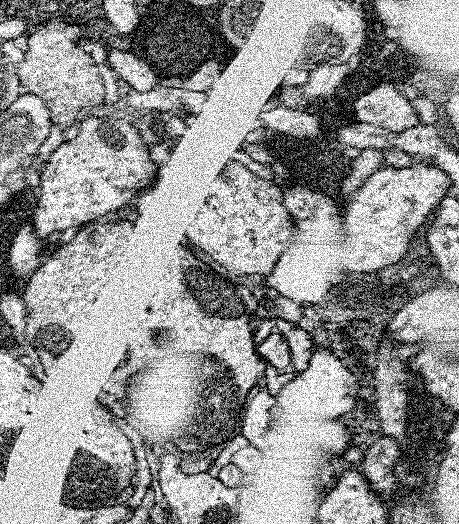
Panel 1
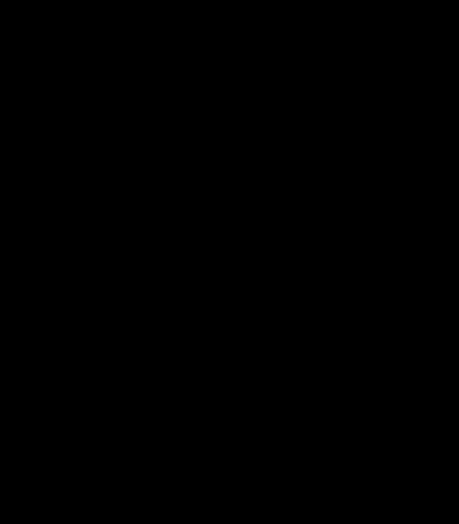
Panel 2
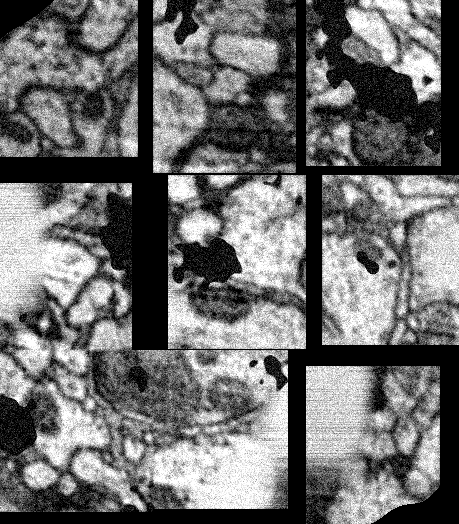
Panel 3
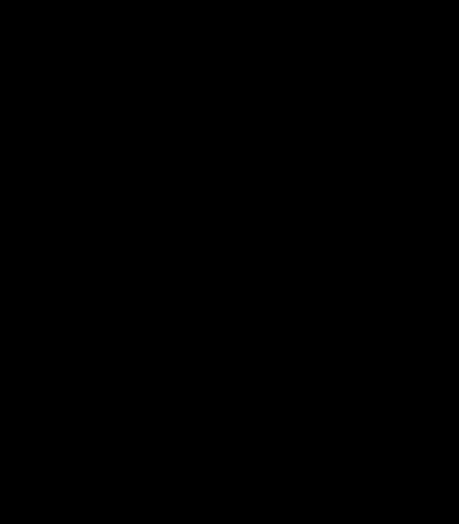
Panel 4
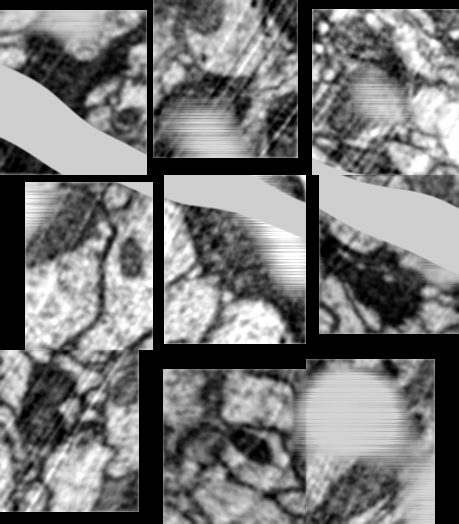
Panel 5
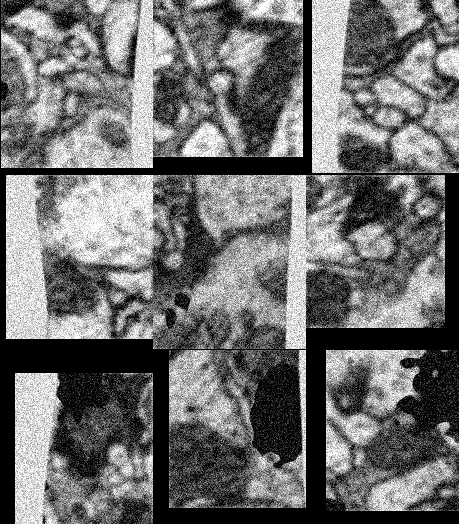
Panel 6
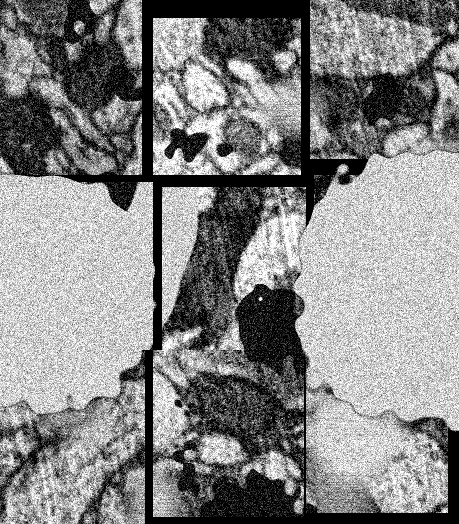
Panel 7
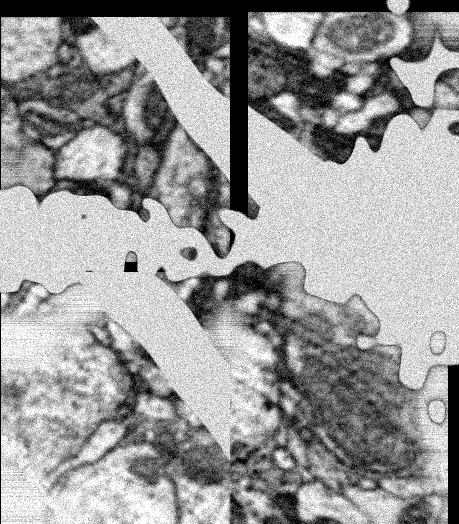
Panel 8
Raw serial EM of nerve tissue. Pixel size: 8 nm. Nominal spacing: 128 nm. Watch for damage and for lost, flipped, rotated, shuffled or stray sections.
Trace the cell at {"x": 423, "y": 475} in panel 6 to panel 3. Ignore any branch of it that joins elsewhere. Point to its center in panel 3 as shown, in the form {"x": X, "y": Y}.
{"x": 48, "y": 109}

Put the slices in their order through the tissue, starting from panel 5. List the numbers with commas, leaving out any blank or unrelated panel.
5, 7, 8, 3, 1, 6

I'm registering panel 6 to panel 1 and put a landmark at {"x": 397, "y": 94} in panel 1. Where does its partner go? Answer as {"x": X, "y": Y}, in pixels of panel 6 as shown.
{"x": 392, "y": 234}

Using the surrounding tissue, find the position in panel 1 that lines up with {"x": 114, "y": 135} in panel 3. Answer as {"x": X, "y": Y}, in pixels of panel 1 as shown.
{"x": 403, "y": 270}

